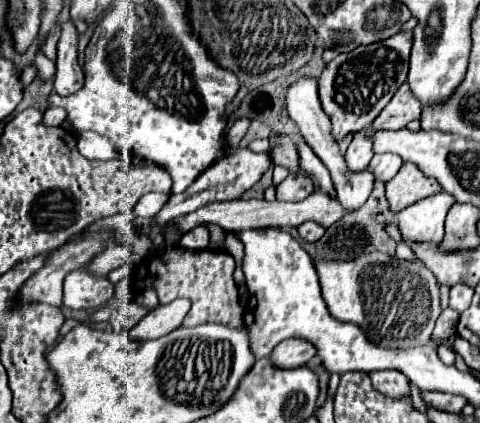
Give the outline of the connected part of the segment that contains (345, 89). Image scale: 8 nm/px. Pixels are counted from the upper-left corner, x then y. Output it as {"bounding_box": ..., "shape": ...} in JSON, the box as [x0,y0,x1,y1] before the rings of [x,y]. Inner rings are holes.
{"bounding_box":[319,30,413,140],"shape":[[[401,30],[383,42],[359,46],[347,54],[339,54],[325,66],[319,78],[319,98],[325,114],[331,120],[333,140],[341,140],[351,132],[371,126],[377,114],[389,104],[397,88],[405,82],[411,44],[413,32]]]}

